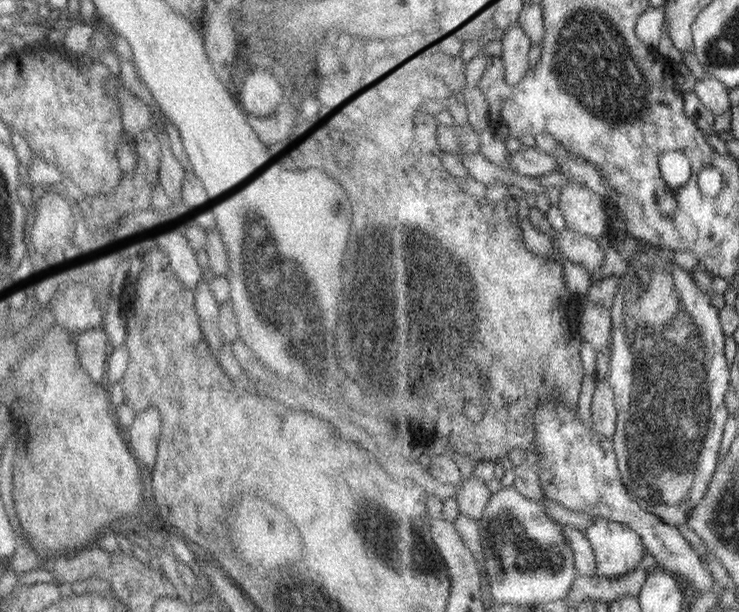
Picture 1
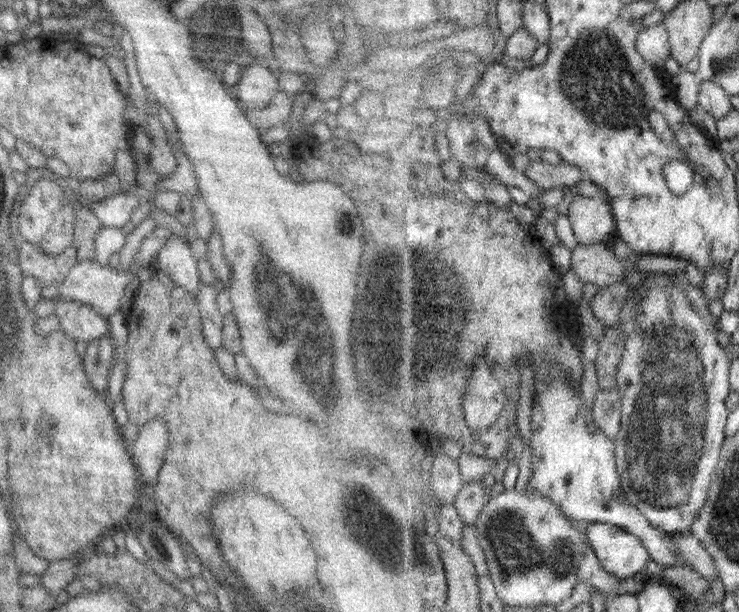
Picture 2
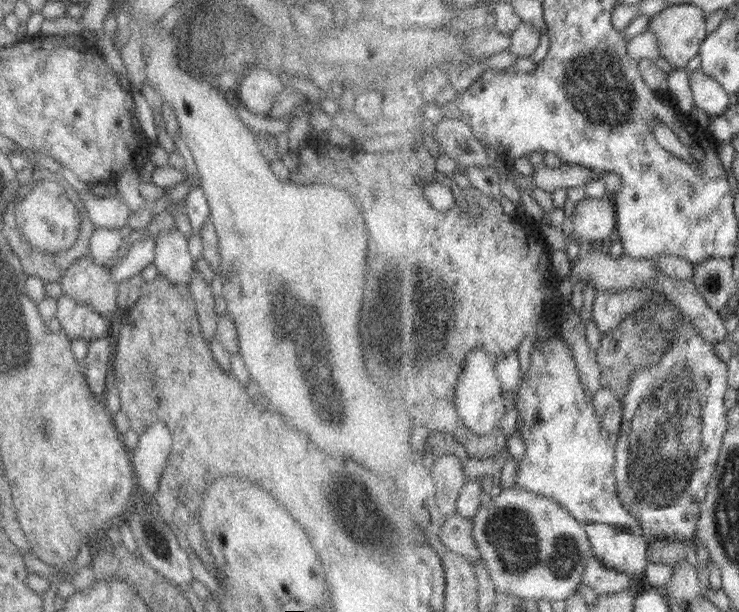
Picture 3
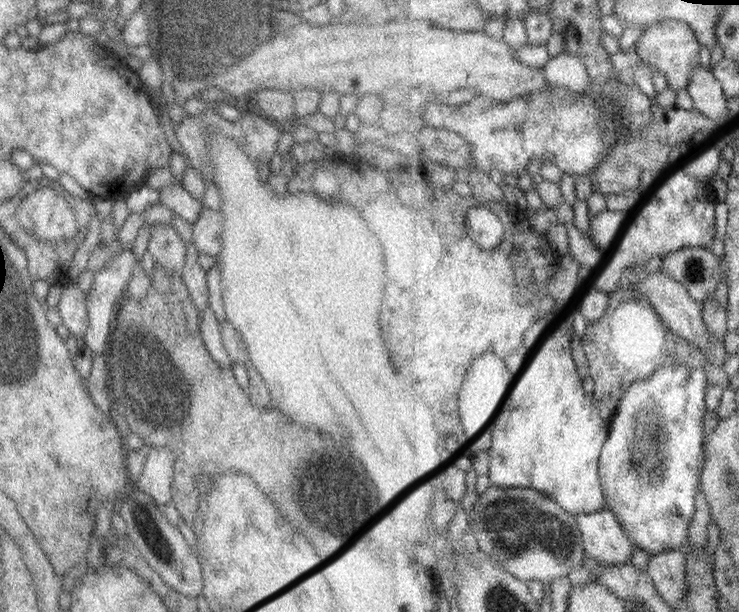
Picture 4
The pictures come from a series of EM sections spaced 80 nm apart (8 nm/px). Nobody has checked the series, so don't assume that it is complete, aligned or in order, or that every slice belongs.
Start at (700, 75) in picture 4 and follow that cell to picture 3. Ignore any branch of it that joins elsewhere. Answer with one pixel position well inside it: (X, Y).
(708, 94)

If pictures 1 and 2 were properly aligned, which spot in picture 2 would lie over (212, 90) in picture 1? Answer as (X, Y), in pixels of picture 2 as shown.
(208, 83)

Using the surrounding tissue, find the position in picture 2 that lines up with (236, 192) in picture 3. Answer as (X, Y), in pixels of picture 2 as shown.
(236, 192)

